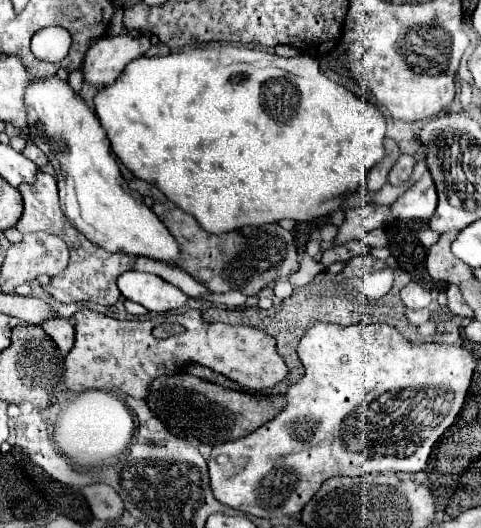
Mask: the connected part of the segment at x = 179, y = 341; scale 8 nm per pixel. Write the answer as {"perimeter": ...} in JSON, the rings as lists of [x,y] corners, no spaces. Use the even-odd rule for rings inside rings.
{"perimeter":[[[79,310],[73,318],[75,346],[65,358],[65,384],[73,392],[119,388],[133,398],[143,398],[143,390],[147,390],[153,378],[179,374],[185,364],[207,366],[237,382],[243,390],[253,392],[273,388],[285,380],[289,372],[275,350],[273,336],[249,326],[205,322],[199,310],[165,314],[149,320],[115,320],[95,310]],[[159,322],[177,322],[185,332],[169,338],[155,338],[153,328]]]}

